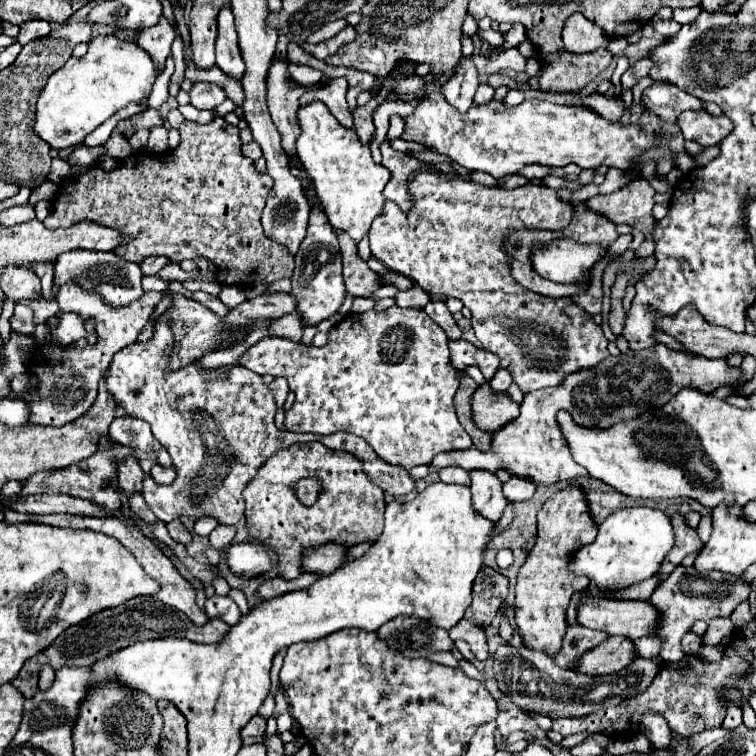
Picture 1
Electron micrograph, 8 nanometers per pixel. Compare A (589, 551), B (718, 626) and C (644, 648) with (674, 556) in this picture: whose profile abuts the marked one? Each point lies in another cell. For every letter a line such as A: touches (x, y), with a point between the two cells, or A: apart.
A: touches (670, 548)
B: apart
C: apart

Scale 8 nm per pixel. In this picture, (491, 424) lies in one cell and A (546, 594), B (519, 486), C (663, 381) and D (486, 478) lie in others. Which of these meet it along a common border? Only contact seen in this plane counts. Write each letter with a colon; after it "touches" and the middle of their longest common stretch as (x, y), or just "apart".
A: apart
B: apart
C: touches (509, 421)
D: apart

